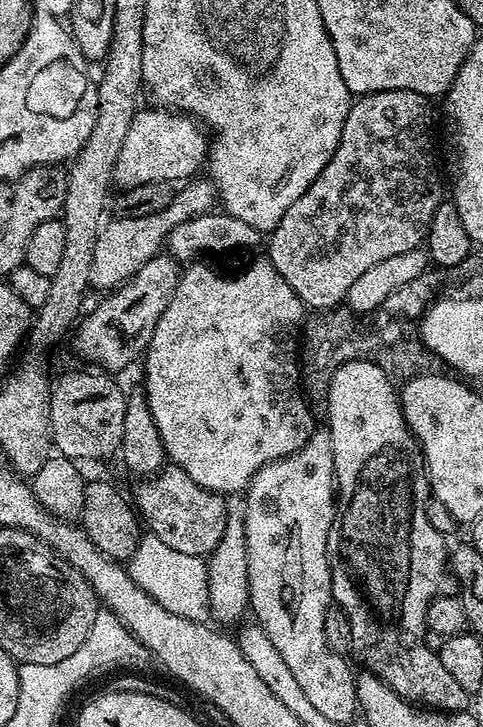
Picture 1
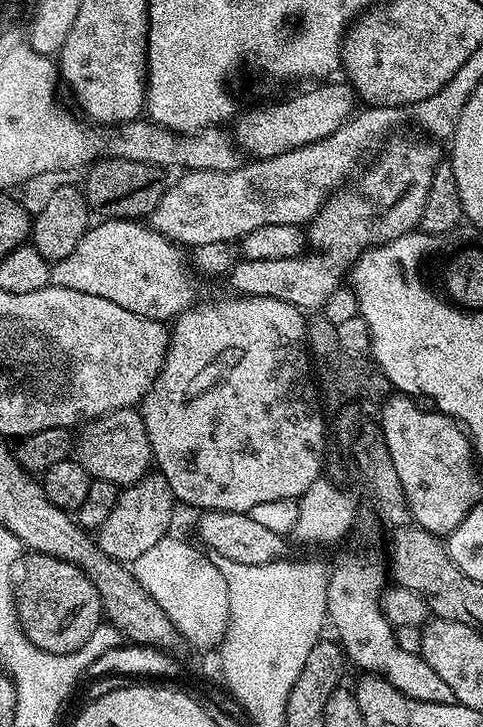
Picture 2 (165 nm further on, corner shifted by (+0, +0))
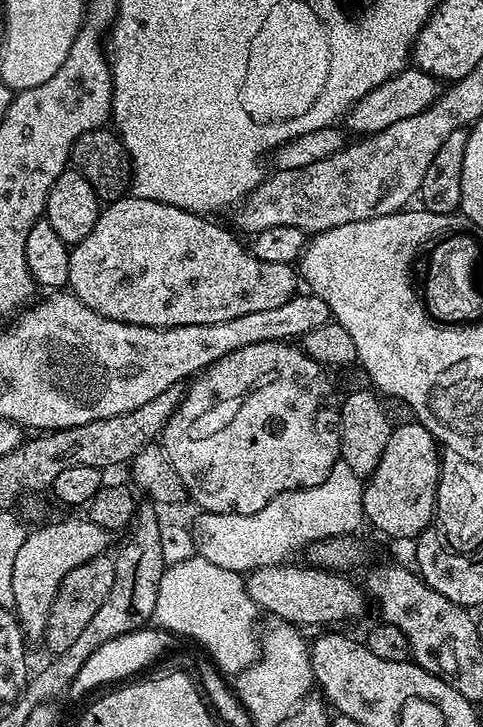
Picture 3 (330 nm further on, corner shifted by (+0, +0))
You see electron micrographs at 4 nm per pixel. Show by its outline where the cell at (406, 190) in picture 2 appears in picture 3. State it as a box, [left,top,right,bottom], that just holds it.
[68,194,298,328]

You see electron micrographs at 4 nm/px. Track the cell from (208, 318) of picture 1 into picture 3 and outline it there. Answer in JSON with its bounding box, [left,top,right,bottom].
[162,340,341,514]

